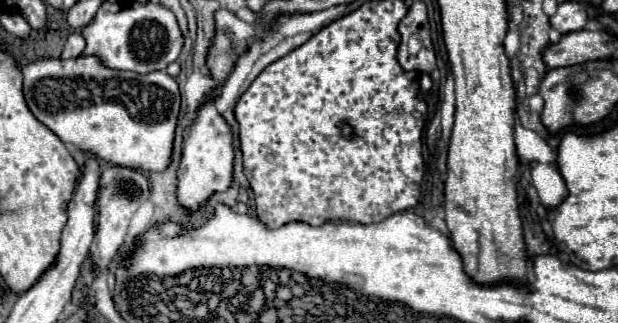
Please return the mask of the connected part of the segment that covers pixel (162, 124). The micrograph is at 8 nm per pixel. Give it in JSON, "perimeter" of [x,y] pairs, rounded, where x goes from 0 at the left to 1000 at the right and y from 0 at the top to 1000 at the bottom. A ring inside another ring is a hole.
{"perimeter":[[[157,176],[125,183],[70,183],[31,207],[37,232],[37,288],[53,356],[79,393],[105,449],[147,467],[160,492],[212,517],[228,536],[267,529],[277,505],[283,393],[293,331],[286,251],[270,220],[248,220],[241,232],[222,232],[215,220],[183,220],[170,207]]]}

